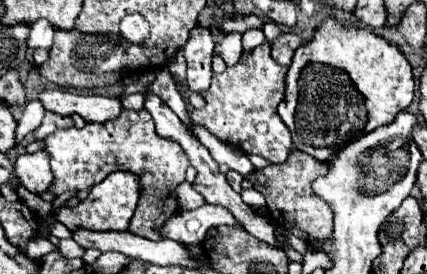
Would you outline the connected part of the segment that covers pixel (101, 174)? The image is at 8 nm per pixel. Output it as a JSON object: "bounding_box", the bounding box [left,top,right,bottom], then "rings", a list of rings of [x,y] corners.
{"bounding_box":[42,110,190,240],"rings":[[[122,110],[116,120],[104,124],[86,124],[82,130],[56,130],[42,142],[44,150],[50,154],[50,166],[56,178],[52,192],[56,196],[66,190],[86,190],[88,186],[102,182],[110,172],[126,170],[140,176],[142,186],[140,202],[128,228],[130,232],[158,240],[162,222],[178,212],[176,186],[184,182],[190,160],[178,142],[160,138],[156,134],[154,120],[150,114],[146,114],[146,110]]]}

